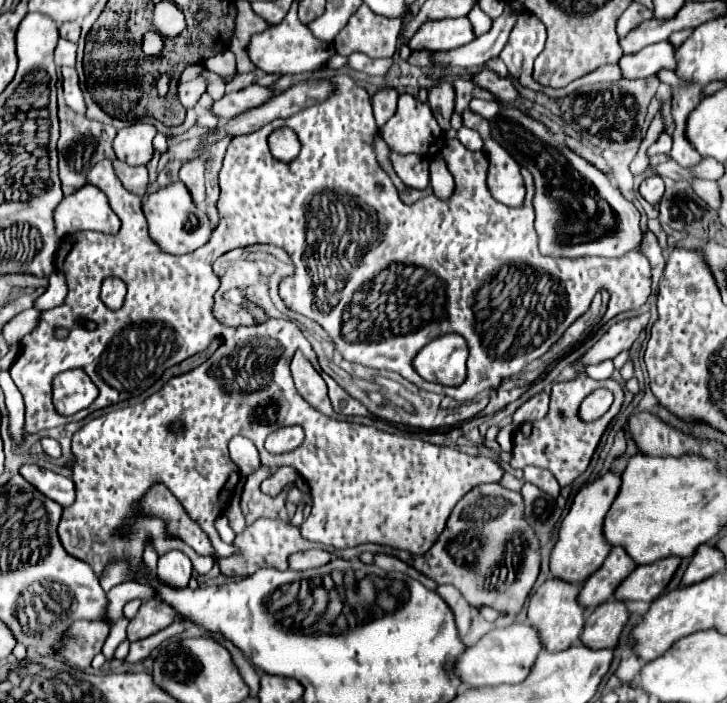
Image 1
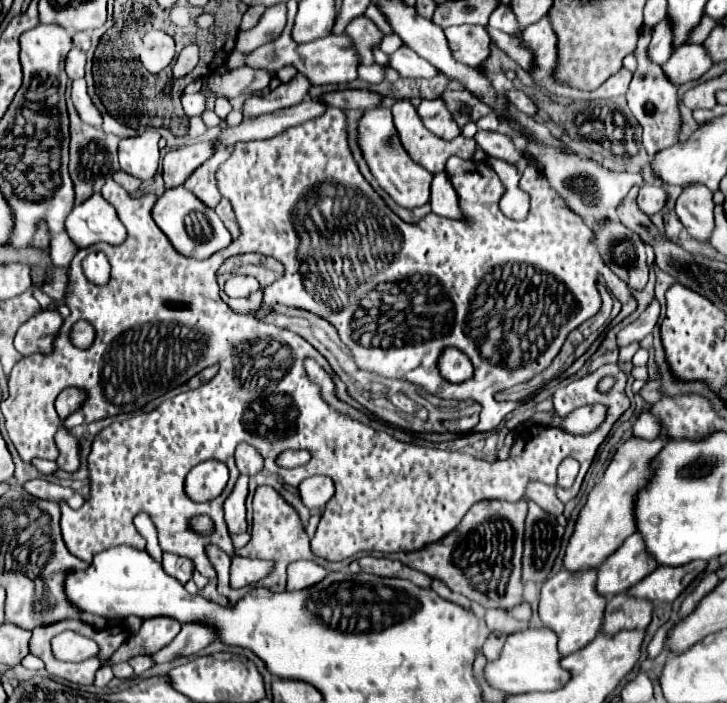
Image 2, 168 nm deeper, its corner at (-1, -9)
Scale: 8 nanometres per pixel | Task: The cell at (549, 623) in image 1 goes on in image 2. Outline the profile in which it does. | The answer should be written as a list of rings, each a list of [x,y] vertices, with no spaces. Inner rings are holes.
[[[561,570],[543,584],[539,596],[539,618],[545,628],[557,634],[557,646],[561,656],[581,650],[599,634],[605,604],[607,598],[597,594],[595,590],[595,570],[583,570],[577,574]]]

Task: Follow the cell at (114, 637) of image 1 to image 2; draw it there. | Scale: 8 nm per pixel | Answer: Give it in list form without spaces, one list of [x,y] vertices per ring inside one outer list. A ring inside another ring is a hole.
[[[135,656],[135,658],[129,658],[129,664],[133,666],[133,670],[135,670],[137,676],[139,676],[143,670],[147,670],[147,668],[153,666],[153,662],[149,660],[149,656]]]

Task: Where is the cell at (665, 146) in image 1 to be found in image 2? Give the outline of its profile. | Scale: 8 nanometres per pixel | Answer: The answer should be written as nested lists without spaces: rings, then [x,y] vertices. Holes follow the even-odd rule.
[[[643,26],[641,34],[639,34],[637,48],[633,52],[637,56],[639,66],[633,74],[633,80],[631,80],[631,86],[627,92],[627,104],[633,112],[633,116],[643,126],[643,146],[653,156],[659,150],[665,150],[677,142],[681,120],[679,120],[679,103],[675,86],[665,78],[663,70],[659,66],[655,66],[655,62],[651,62],[651,58],[647,58],[649,42],[651,42],[651,28]]]

